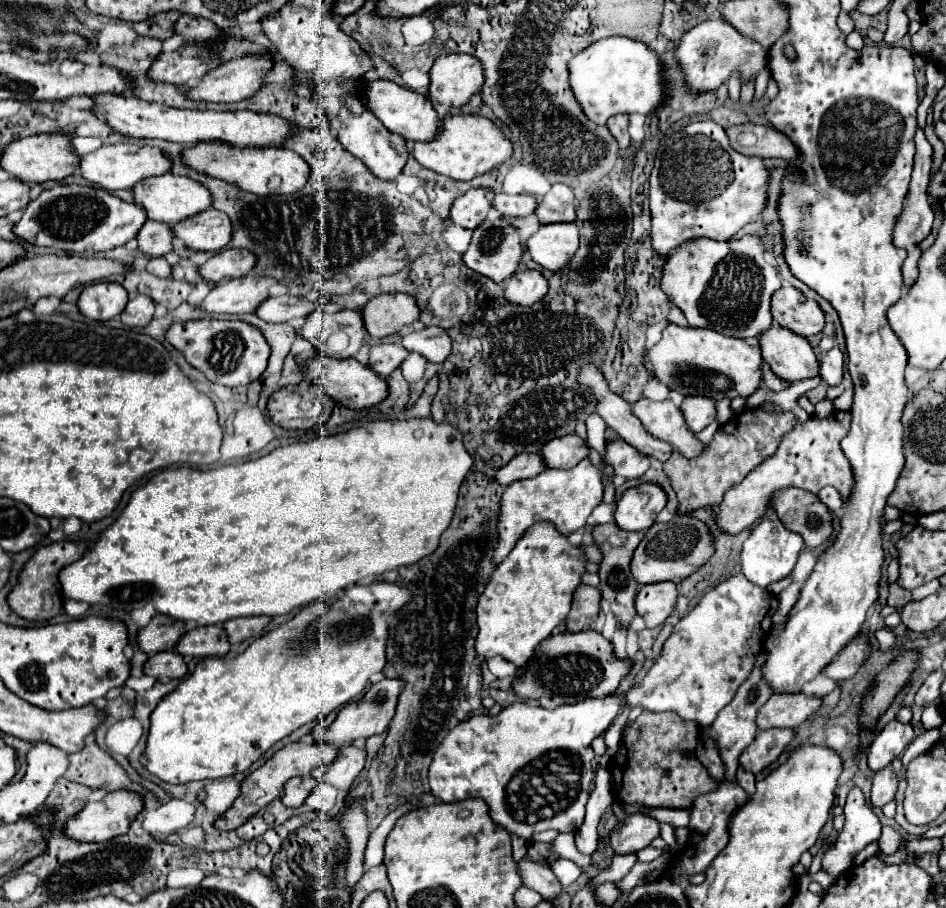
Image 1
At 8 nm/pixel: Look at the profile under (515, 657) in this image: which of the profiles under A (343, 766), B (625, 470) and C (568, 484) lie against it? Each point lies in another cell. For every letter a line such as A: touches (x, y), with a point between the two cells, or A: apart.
A: apart
B: apart
C: touches (529, 528)

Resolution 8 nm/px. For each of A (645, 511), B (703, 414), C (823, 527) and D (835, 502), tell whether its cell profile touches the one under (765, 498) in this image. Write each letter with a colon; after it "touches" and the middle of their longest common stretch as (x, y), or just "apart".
A: apart
B: apart
C: touches (787, 489)
D: touches (833, 488)

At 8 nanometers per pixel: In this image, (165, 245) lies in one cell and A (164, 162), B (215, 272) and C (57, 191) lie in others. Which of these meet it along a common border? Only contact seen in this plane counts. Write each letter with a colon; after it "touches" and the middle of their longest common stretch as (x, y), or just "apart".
A: apart
B: apart
C: touches (140, 228)

